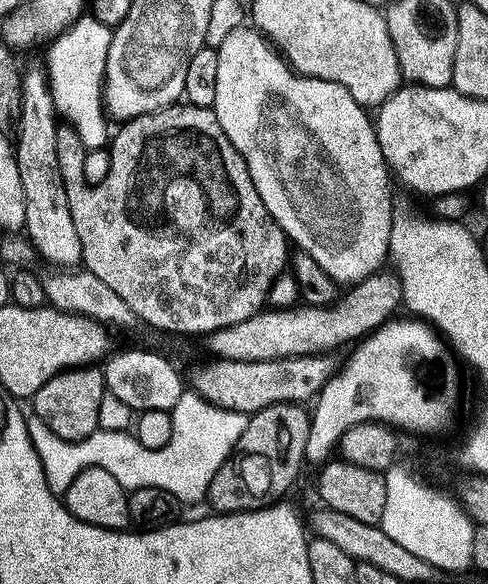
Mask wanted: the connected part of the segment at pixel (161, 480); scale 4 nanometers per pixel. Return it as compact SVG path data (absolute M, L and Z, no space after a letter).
M186 392L183 396L181 396L180 403L177 404L175 410L173 411L173 440L169 440L169 444L165 448L161 448L160 450L150 450L149 448L145 448L142 444L140 444L138 438L135 437L134 433L131 432L109 432L108 430L100 430L98 434L94 434L93 436L89 436L84 442L66 442L65 440L61 440L53 431L49 429L46 424L40 420L40 418L31 416L27 418L27 431L29 432L29 436L31 437L31 443L33 444L33 448L37 452L37 456L41 460L41 464L43 465L43 471L45 472L45 476L47 477L47 487L51 489L56 496L65 496L73 484L73 480L77 480L77 476L81 476L81 472L83 470L104 470L105 472L109 472L109 476L114 476L117 479L117 484L121 484L125 487L128 493L133 491L139 491L141 488L149 488L152 486L153 488L161 488L165 492L169 492L173 496L177 496L177 500L184 504L190 504L190 502L203 502L206 499L207 493L209 492L209 488L213 484L213 480L217 476L219 472L221 472L221 468L226 466L228 462L231 461L233 455L239 449L239 441L241 440L241 436L245 436L245 428L247 427L247 423L249 421L248 415L246 414L238 414L235 411L225 411L221 409L221 407L211 406L206 402L205 399L199 398L198 395L194 392Z

